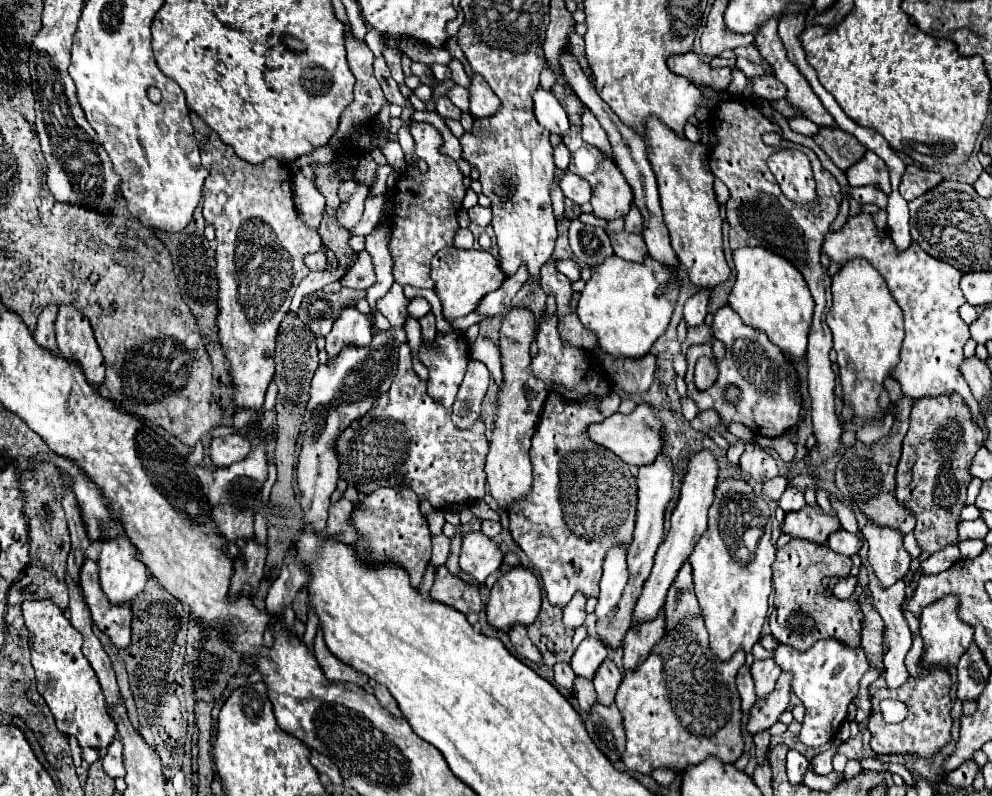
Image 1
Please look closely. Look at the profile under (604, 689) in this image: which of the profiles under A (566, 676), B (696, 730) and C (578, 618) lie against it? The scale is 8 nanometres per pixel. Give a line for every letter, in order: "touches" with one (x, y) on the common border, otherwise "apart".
A: apart
B: touches (617, 689)
C: apart

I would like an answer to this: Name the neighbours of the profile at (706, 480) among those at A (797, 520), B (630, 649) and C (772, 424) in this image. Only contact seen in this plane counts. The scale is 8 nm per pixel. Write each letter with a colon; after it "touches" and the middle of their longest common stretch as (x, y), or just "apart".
A: apart
B: touches (651, 619)
C: apart

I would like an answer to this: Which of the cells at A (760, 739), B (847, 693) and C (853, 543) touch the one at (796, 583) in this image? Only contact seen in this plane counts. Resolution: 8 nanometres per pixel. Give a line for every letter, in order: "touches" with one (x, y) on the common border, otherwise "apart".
A: apart
B: touches (819, 640)
C: touches (836, 552)

